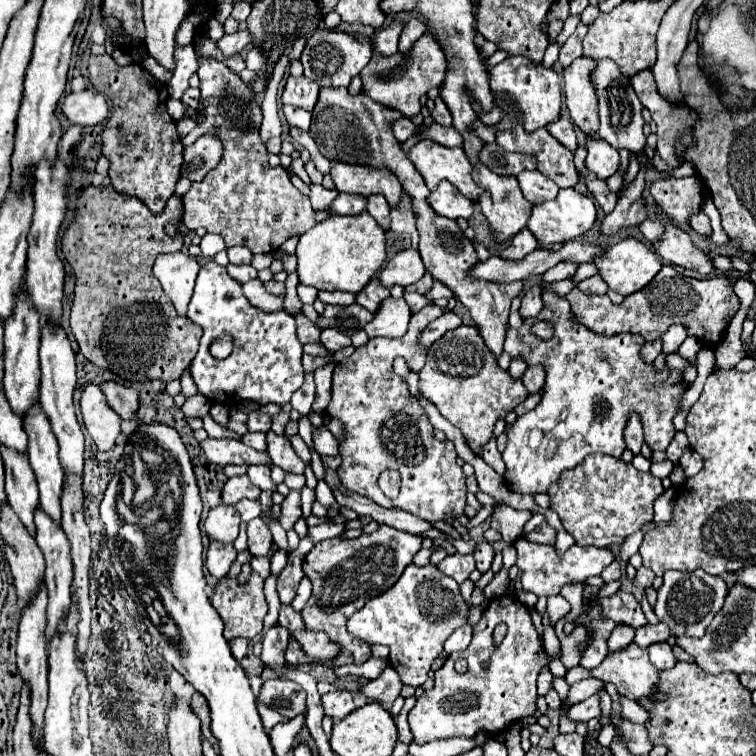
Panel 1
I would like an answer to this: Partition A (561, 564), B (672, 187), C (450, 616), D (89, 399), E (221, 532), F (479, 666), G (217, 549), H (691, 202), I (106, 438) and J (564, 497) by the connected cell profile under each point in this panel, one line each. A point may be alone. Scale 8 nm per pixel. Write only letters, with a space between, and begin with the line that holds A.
A
B H
C
D I
E
F
G
J

